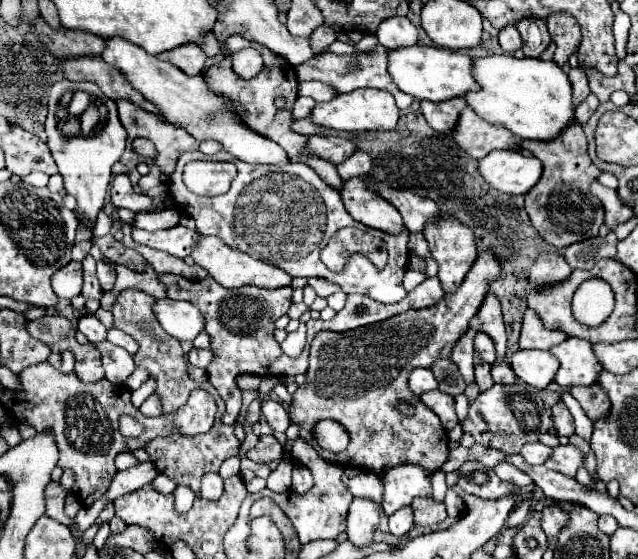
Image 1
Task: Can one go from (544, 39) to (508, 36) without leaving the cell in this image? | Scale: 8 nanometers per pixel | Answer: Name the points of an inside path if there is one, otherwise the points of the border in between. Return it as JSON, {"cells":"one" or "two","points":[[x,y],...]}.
{"cells":"two","points":[[515,25],[517,31],[519,31],[519,33],[521,34],[522,49]]}

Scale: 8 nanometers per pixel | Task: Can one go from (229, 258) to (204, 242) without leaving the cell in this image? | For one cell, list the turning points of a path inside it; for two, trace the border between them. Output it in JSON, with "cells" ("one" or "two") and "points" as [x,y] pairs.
{"cells":"one","points":[[216,254]]}

